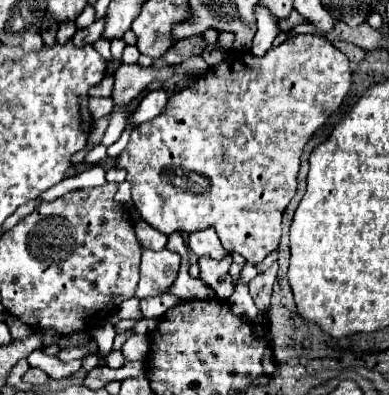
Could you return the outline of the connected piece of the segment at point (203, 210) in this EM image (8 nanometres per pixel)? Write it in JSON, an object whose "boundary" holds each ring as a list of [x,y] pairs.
{"boundary":[[[299,35],[291,41],[281,43],[275,49],[269,49],[265,57],[257,59],[255,55],[251,55],[249,51],[245,53],[237,53],[237,51],[229,51],[227,59],[223,63],[219,63],[217,67],[211,67],[209,71],[205,71],[203,79],[195,81],[195,87],[185,89],[177,95],[169,97],[167,109],[153,121],[141,123],[131,131],[129,143],[127,147],[121,151],[121,155],[117,157],[115,167],[125,169],[127,171],[127,181],[133,185],[133,205],[139,211],[141,219],[145,223],[149,223],[153,229],[171,235],[175,231],[181,233],[195,233],[195,231],[203,231],[207,227],[215,227],[225,251],[229,253],[241,253],[251,265],[261,263],[271,251],[275,251],[279,247],[279,239],[281,239],[281,221],[283,221],[283,211],[289,205],[289,201],[293,199],[295,191],[297,191],[297,175],[299,175],[299,163],[301,163],[301,153],[303,147],[307,145],[307,141],[315,135],[315,131],[319,131],[327,117],[333,115],[341,101],[345,99],[345,95],[351,89],[351,67],[349,67],[349,59],[335,49],[325,37],[321,35]]]}

